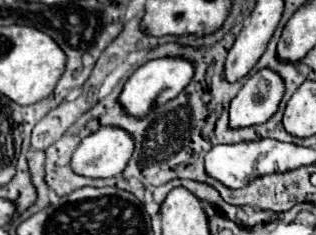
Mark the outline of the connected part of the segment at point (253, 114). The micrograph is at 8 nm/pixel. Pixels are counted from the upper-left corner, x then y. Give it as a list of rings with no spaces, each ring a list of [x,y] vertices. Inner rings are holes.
[[[273,70],[253,74],[229,106],[229,128],[249,128],[265,124],[283,98],[283,80]]]

